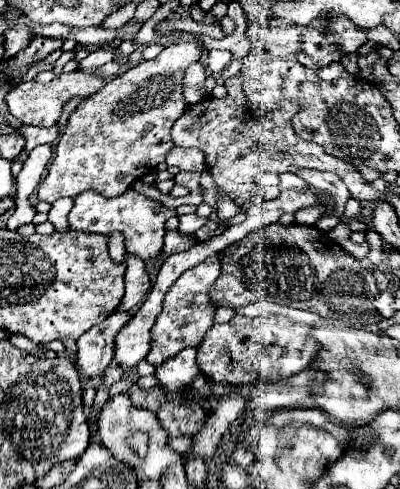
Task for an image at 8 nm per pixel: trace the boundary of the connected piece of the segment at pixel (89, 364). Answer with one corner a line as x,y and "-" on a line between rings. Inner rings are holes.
115,312
111,314
105,322
93,326
93,330
87,330
79,338
79,352
77,352
77,364
79,370
89,376
99,380
105,372
105,368
113,360
113,342
121,326
129,322
133,314
131,312

